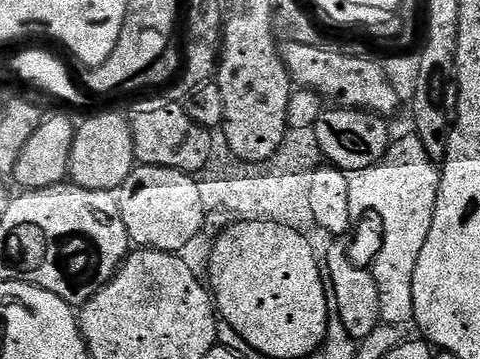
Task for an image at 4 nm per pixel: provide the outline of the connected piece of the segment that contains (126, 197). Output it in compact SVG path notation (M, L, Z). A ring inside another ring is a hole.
M138 165L116 194L120 217L124 217L128 237L135 248L182 253L198 234L203 234L205 220L193 174Z

